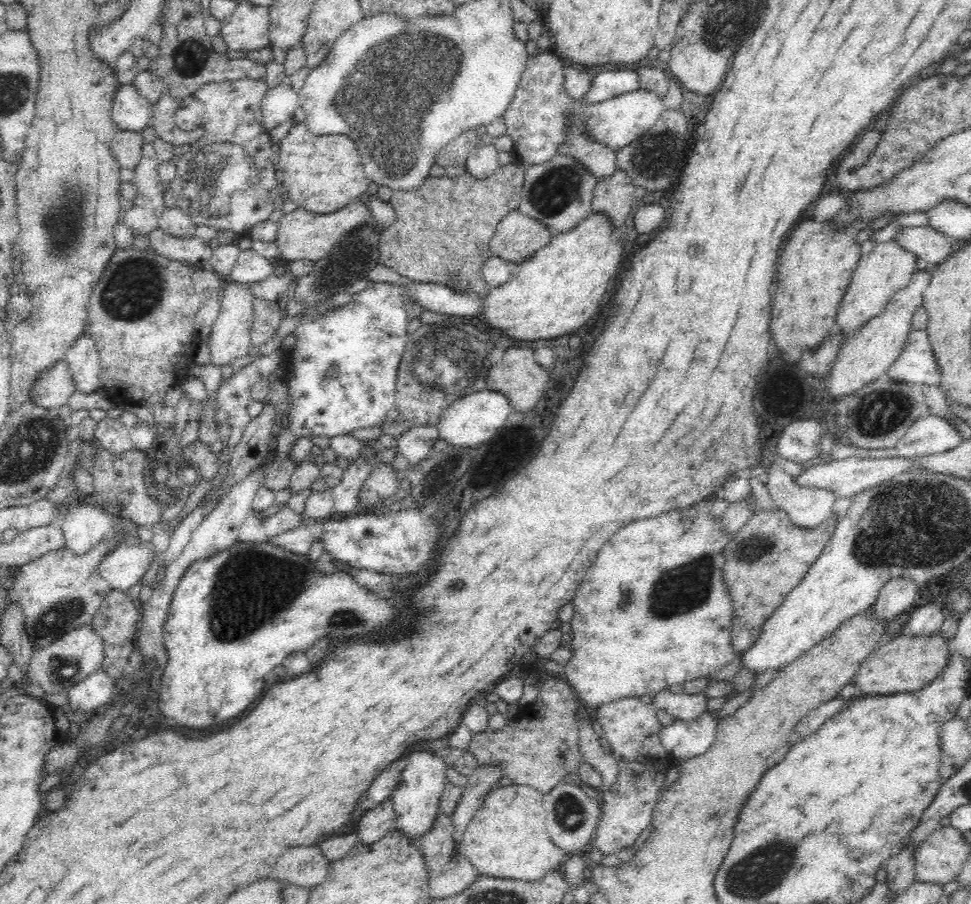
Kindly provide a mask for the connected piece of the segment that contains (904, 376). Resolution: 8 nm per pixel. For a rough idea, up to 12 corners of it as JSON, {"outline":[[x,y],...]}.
{"outline":[[925,329],[908,332],[884,378],[908,385],[941,384]]}

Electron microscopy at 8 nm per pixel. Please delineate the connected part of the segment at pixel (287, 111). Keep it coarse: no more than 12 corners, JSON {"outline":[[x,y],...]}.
{"outline":[[288,78],[261,102],[266,132],[290,120],[298,93]]}

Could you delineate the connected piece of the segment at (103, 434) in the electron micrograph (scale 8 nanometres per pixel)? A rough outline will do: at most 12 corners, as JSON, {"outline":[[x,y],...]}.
{"outline":[[120,419],[96,424],[95,438],[112,454],[133,449],[129,429]]}

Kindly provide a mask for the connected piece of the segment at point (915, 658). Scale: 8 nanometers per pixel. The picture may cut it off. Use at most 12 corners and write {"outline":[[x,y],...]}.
{"outline":[[938,632],[898,634],[862,661],[866,695],[912,692],[946,668]]}

